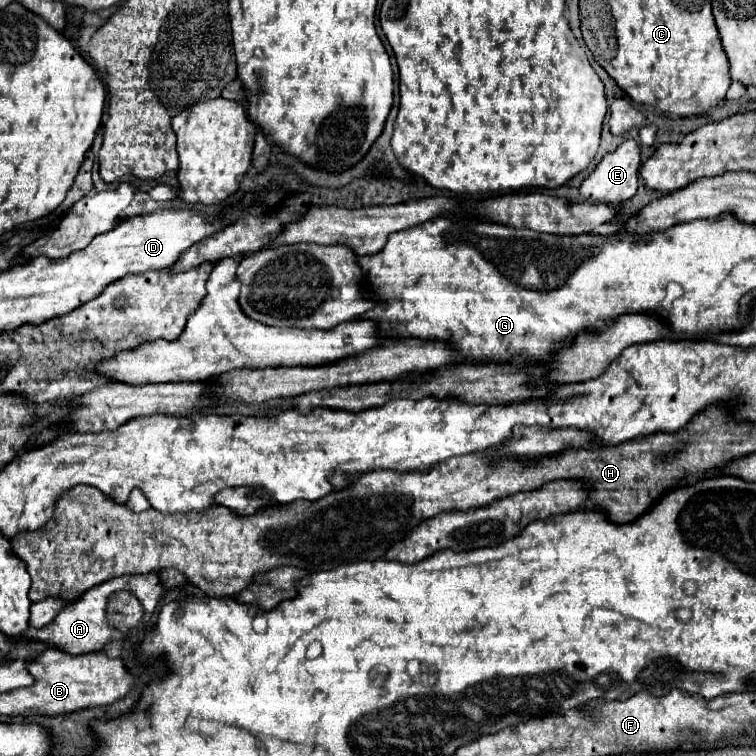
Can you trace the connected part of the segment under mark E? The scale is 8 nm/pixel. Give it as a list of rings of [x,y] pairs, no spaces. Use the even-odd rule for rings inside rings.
[[[634,139],[624,141],[616,151],[606,153],[596,169],[580,185],[580,201],[618,205],[636,195],[638,189],[638,169],[640,169],[640,145]]]

